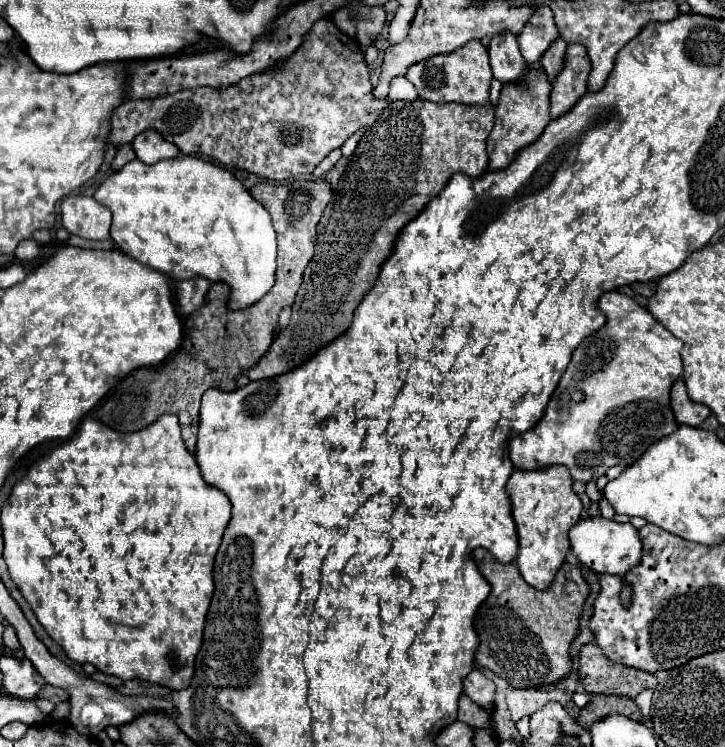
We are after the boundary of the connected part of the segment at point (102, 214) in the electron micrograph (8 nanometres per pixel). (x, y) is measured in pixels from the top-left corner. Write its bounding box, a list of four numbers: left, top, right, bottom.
[61,196,111,240]

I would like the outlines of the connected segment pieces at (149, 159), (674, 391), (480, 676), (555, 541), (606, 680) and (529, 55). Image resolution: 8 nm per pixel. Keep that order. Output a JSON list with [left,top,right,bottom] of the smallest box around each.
[[133,130,179,164],[671,380,709,426],[463,670,495,708],[507,466,581,590],[581,644,657,698],[519,6,559,66]]

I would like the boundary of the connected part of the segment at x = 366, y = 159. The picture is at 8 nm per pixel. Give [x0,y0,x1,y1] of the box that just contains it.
[247,100,493,380]

